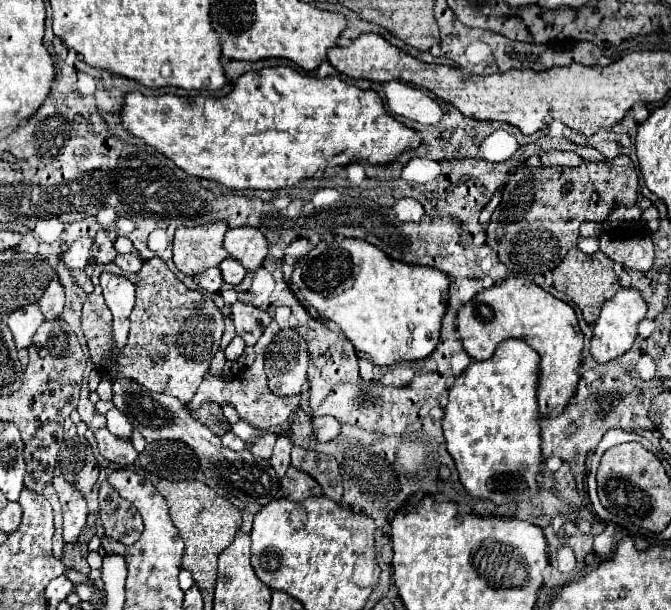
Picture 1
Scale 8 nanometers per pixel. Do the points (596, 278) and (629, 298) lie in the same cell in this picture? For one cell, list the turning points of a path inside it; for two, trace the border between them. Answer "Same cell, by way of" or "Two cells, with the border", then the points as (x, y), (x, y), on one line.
Two cells, with the border (593, 326), (599, 318), (603, 303), (612, 299), (615, 293), (622, 288)

